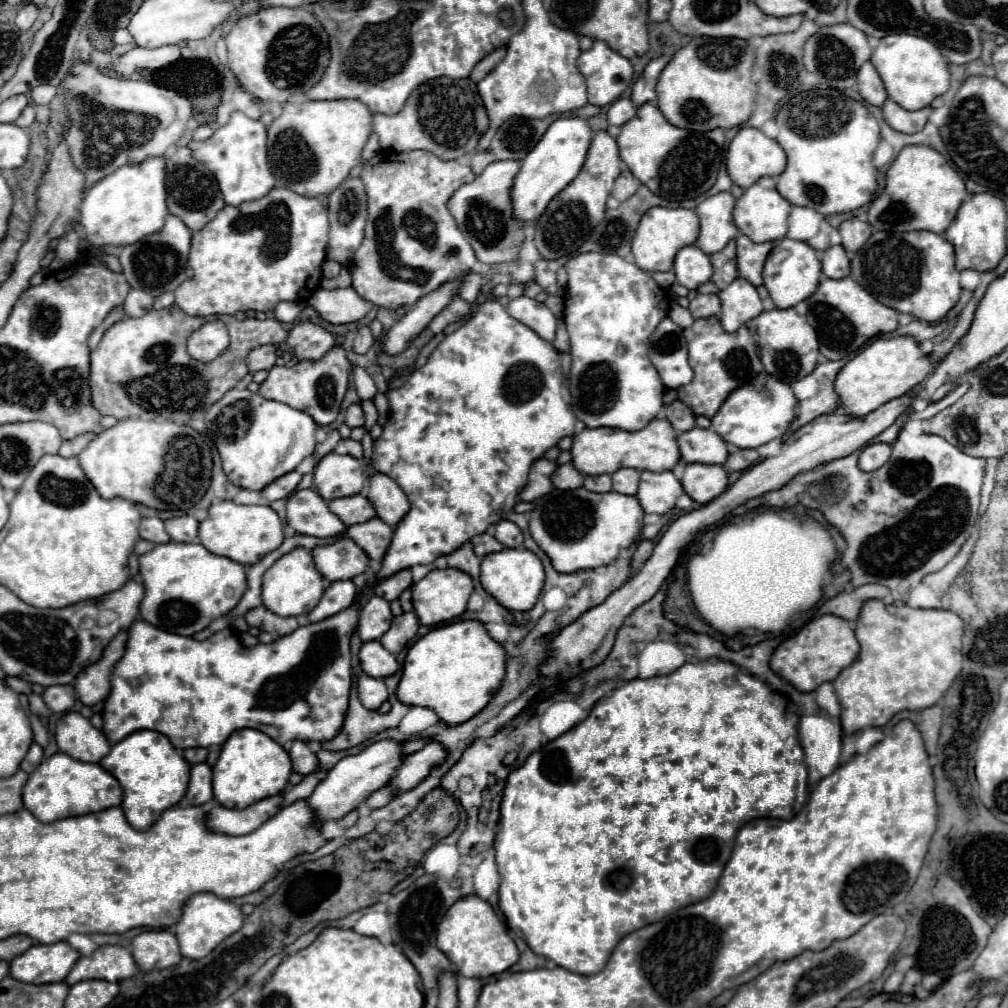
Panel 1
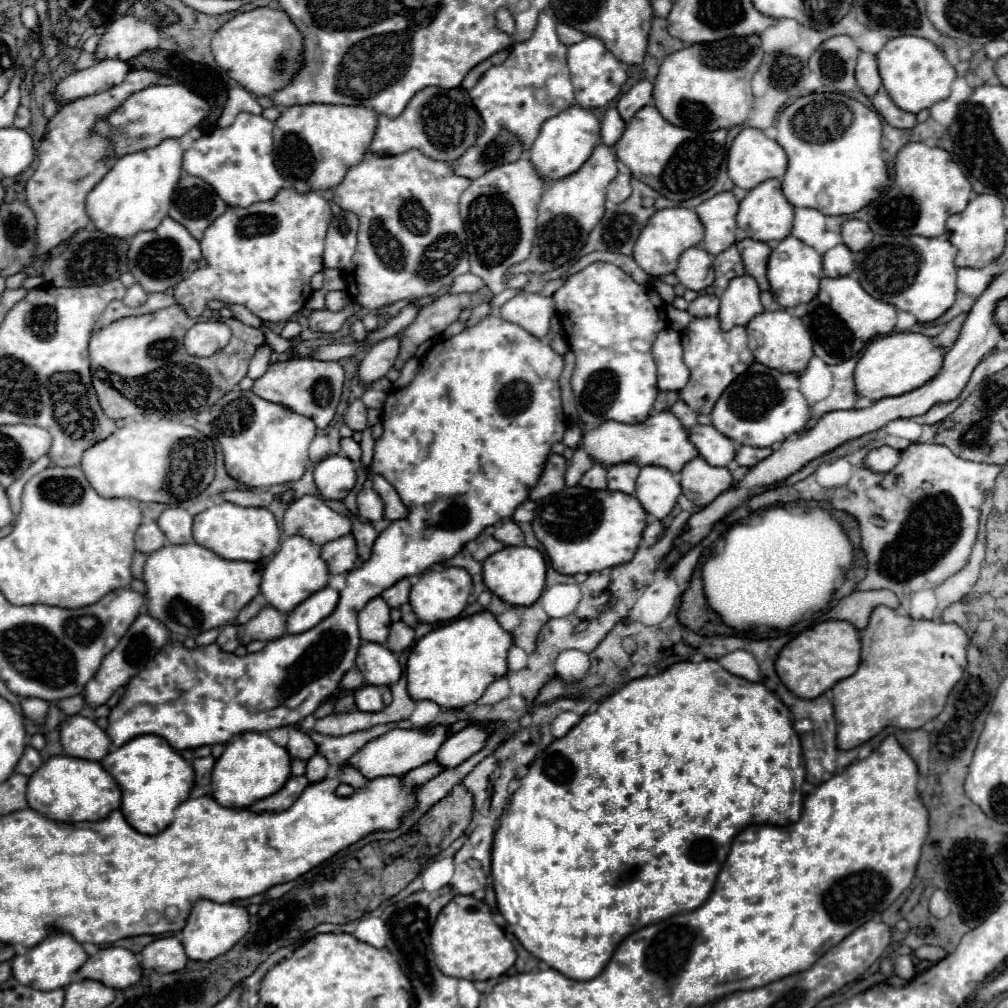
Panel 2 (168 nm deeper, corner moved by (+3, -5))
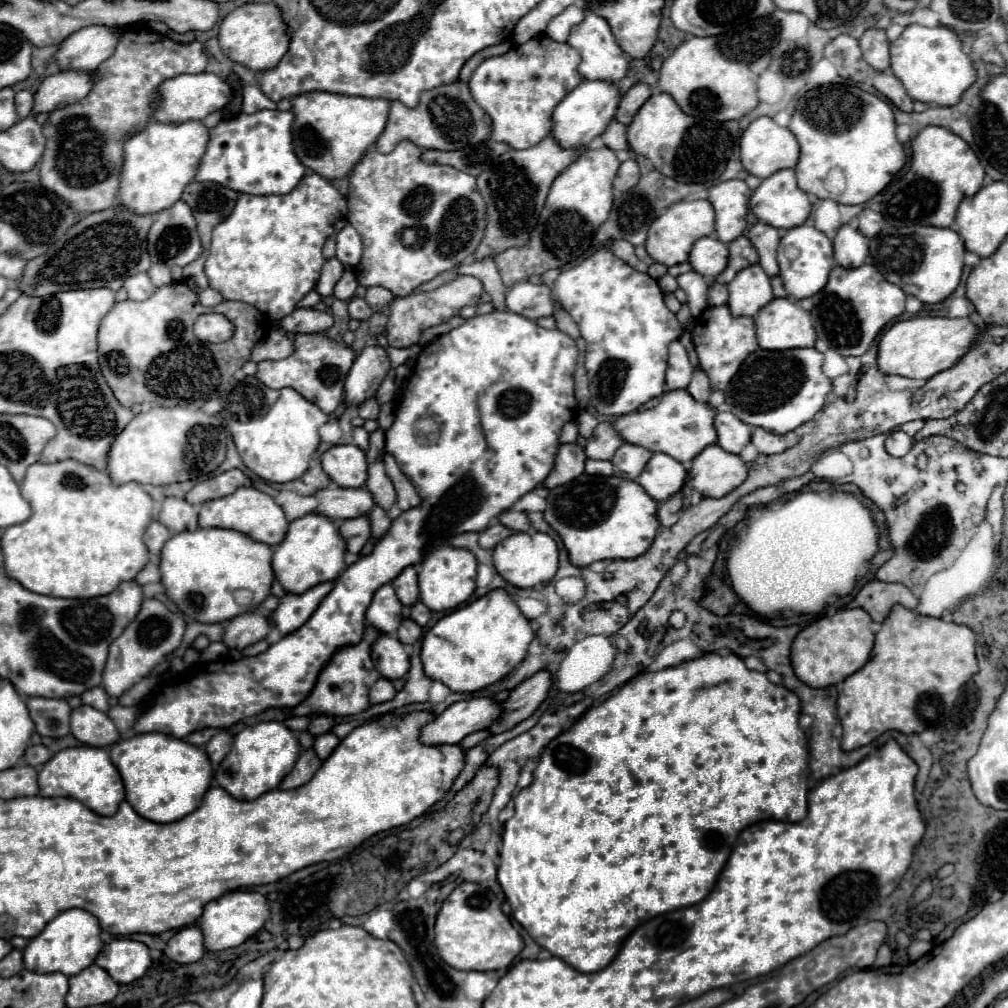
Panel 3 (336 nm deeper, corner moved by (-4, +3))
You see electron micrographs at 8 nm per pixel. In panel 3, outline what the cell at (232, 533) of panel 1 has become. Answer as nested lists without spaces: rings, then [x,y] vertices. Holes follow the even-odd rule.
[[[241,486],[229,496],[205,502],[199,510],[199,526],[201,528],[237,530],[237,532],[251,536],[253,540],[259,540],[259,542],[269,544],[269,546],[277,546],[283,540],[289,522],[283,514],[281,506],[277,506],[277,502],[269,494],[263,494],[263,492],[259,492],[257,488],[251,488],[251,486]]]

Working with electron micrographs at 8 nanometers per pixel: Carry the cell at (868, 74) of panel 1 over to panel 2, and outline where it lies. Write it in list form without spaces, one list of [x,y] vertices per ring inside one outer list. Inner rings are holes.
[[[862,52],[858,56],[858,66],[856,66],[856,82],[860,86],[860,90],[872,98],[872,94],[876,94],[876,90],[882,86],[880,74],[878,74],[878,66],[876,66],[876,56],[874,54],[866,54]]]

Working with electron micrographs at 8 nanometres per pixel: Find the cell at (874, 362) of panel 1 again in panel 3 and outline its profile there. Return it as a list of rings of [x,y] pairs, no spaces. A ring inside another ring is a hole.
[[[915,316],[895,322],[883,332],[879,342],[879,370],[885,374],[899,374],[911,380],[929,380],[937,372],[943,372],[959,362],[963,354],[975,342],[975,334],[983,330],[973,316],[947,318],[947,316]]]

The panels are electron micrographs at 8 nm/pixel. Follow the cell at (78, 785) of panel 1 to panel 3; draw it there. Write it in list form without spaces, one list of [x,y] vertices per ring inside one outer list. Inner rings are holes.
[[[79,746],[57,752],[39,770],[39,794],[41,796],[67,796],[83,802],[89,810],[99,816],[111,816],[117,812],[119,804],[125,800],[123,780],[113,766],[109,754],[103,748]]]

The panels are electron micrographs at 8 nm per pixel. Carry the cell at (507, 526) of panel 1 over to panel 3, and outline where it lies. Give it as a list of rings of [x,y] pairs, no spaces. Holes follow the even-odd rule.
[[[505,510],[503,514],[499,514],[499,522],[507,528],[511,528],[513,532],[529,532],[531,530],[531,522],[527,518],[525,512],[515,512],[515,510]]]

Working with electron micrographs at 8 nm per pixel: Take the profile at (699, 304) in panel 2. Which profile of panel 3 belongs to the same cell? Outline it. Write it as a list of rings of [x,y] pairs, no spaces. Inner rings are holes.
[[[713,284],[709,290],[709,306],[721,306],[727,304],[727,286],[725,284]]]

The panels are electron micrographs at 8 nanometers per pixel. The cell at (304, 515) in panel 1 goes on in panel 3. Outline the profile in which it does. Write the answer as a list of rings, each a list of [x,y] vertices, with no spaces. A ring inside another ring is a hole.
[[[325,488],[315,494],[319,500],[317,512],[333,522],[369,514],[375,506],[371,492],[365,488]]]

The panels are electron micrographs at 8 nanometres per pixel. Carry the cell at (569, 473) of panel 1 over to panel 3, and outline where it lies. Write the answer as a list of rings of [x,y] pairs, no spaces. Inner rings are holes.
[[[601,422],[593,430],[593,434],[587,438],[585,454],[593,460],[611,460],[615,450],[623,444],[619,432],[613,428],[611,422]]]

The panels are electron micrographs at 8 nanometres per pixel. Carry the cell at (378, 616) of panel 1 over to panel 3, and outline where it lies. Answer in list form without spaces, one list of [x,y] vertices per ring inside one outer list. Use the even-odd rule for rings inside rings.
[[[385,584],[375,592],[375,596],[365,612],[365,620],[367,620],[367,624],[379,628],[385,634],[395,634],[401,624],[401,606],[403,604],[395,596],[393,586]]]

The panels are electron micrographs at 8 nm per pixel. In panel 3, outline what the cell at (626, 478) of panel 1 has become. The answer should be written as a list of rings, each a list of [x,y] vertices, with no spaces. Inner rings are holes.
[[[625,442],[615,452],[615,456],[611,460],[615,476],[625,478],[625,480],[637,480],[651,456],[653,456],[651,450],[647,450],[643,446],[635,446],[635,444],[627,444]]]

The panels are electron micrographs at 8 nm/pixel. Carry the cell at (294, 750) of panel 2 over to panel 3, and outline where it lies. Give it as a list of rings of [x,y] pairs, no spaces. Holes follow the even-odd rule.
[[[321,714],[321,716],[317,716],[317,718],[311,720],[311,724],[309,724],[307,730],[309,730],[313,736],[321,736],[321,734],[325,734],[325,732],[331,732],[333,726],[335,726],[335,718],[333,718],[333,716],[327,716],[327,714]]]

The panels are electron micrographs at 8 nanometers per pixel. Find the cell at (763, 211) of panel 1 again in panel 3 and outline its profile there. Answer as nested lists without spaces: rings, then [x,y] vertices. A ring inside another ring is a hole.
[[[779,170],[765,178],[751,194],[749,206],[761,222],[783,230],[801,226],[811,212],[809,196],[797,186],[795,170]]]

